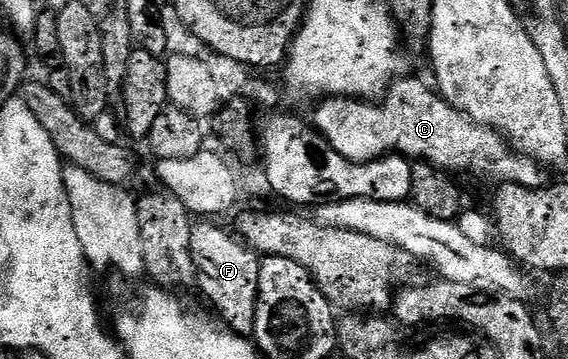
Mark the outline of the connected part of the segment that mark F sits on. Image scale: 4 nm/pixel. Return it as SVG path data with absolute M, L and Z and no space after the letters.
M197 222L191 230L189 249L197 267L197 288L213 303L212 311L220 317L224 327L238 336L249 338L252 337L255 326L262 257L232 231L224 232L213 224L216 223Z

